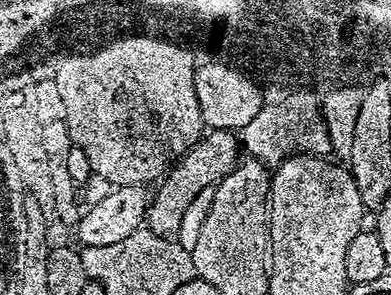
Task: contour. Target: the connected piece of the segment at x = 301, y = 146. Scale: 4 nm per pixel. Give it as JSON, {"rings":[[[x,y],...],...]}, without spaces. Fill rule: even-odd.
{"rings":[[[294,89],[285,96],[282,102],[277,102],[274,106],[262,106],[261,111],[239,131],[244,153],[262,162],[266,168],[276,168],[284,158],[293,154],[325,156],[333,149],[329,129],[321,115],[321,105],[317,102],[313,90]]]}

